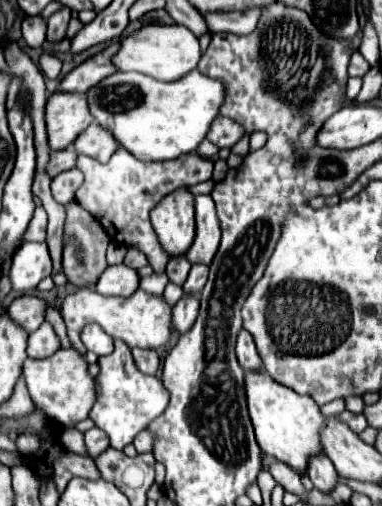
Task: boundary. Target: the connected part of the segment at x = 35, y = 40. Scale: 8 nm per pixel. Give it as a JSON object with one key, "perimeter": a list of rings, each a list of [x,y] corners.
{"perimeter":[[[25,16],[23,20],[23,40],[31,48],[39,48],[45,42],[45,32],[47,32],[47,22],[41,16]]]}

